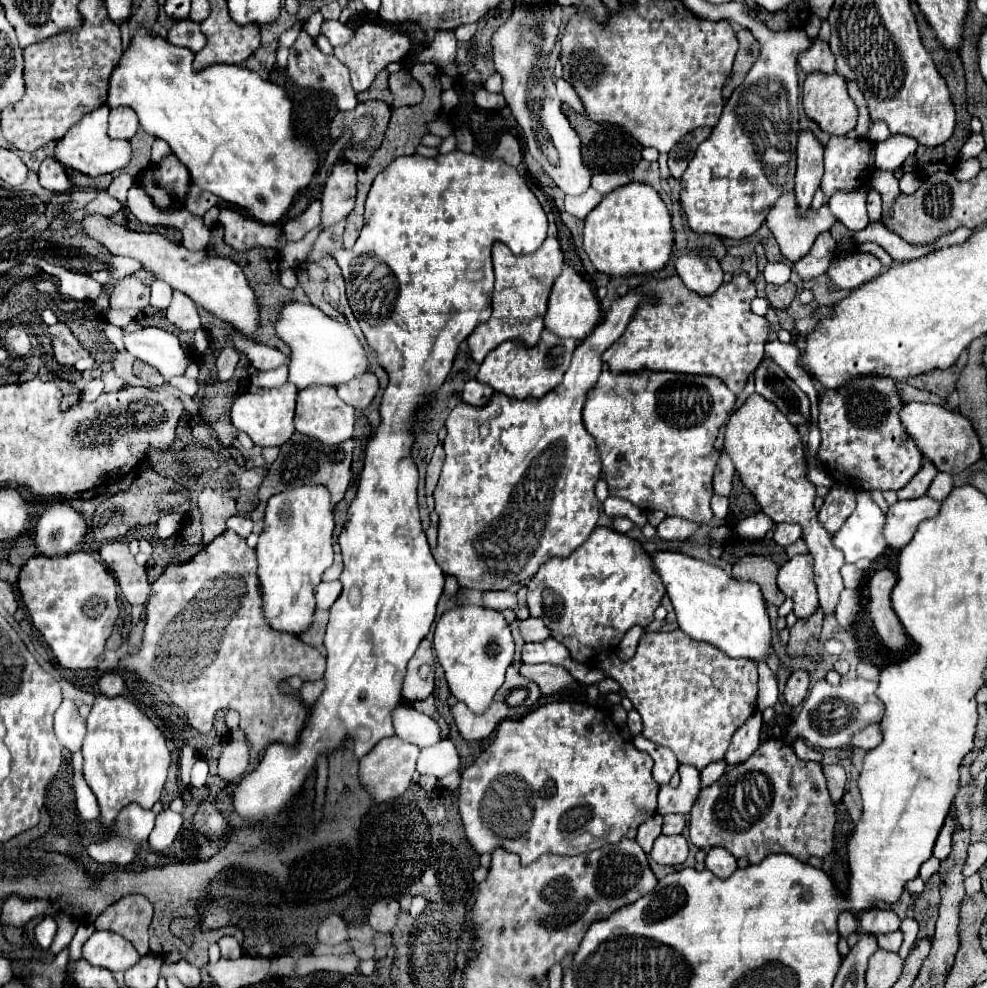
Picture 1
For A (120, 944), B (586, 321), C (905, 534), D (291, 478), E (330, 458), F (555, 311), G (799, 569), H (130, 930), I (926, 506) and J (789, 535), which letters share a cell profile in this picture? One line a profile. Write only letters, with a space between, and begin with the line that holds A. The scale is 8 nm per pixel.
A
B F
C I
D E
G
H
J

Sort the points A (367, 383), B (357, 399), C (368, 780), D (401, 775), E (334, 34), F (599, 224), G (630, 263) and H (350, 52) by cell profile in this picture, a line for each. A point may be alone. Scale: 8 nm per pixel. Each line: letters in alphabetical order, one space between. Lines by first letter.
A B
C D
E
F G
H

